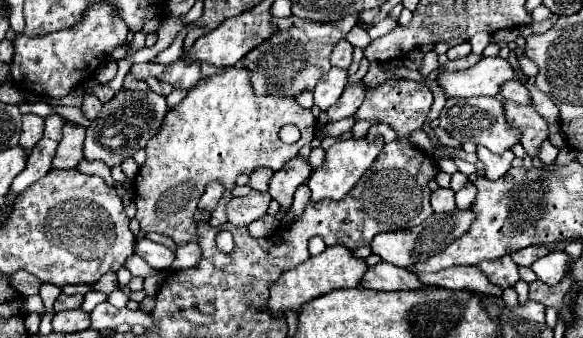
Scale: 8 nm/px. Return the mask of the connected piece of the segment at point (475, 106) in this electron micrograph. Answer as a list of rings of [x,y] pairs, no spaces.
[[[486,96],[448,98],[438,120],[440,120],[440,126],[458,142],[462,142],[462,144],[474,142],[474,144],[486,146],[494,154],[510,150],[514,144],[520,142],[520,130],[514,128],[510,122],[506,122],[504,104],[498,98],[486,98]]]

